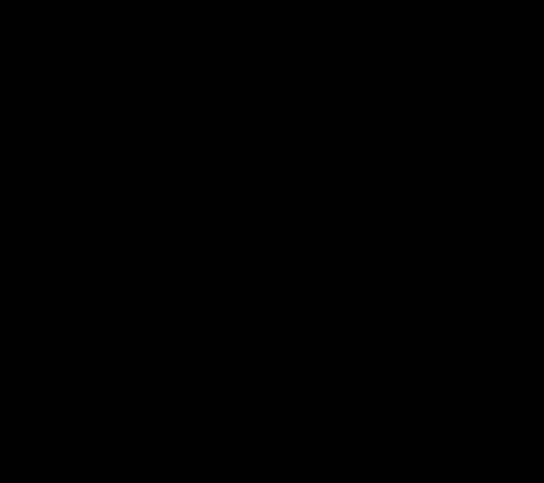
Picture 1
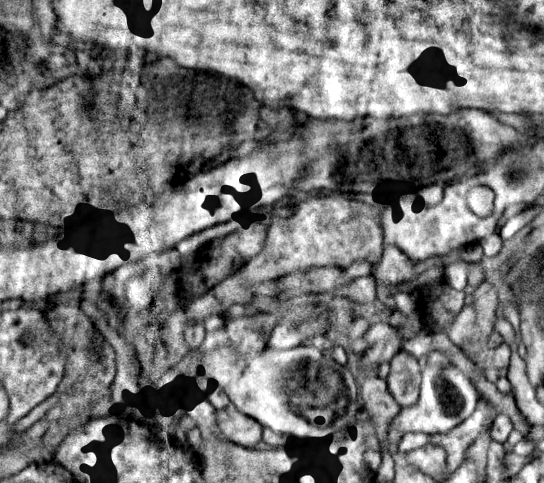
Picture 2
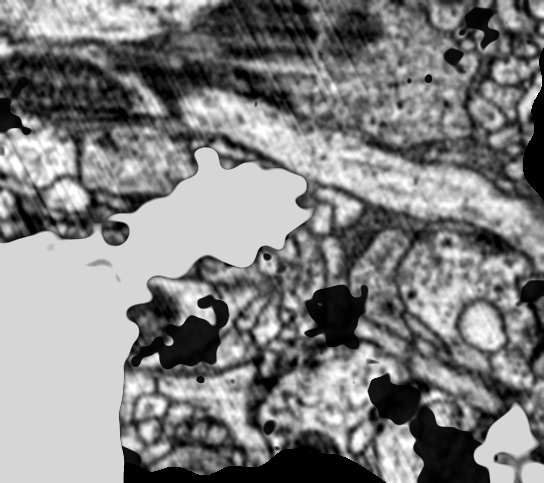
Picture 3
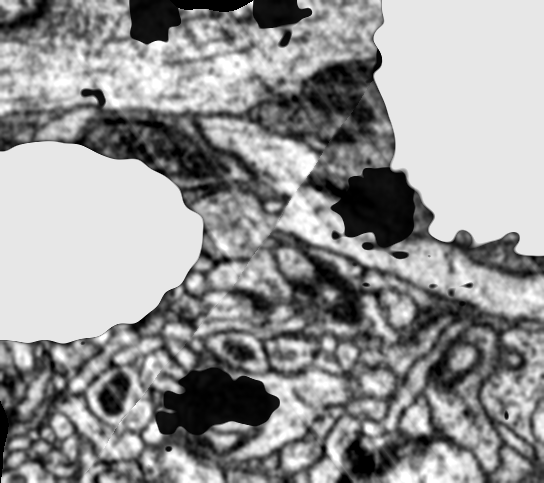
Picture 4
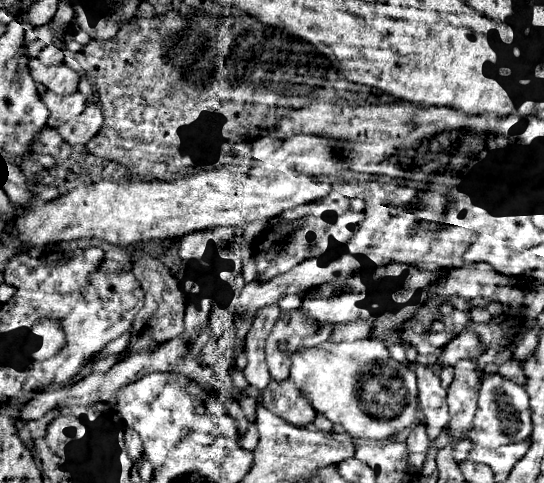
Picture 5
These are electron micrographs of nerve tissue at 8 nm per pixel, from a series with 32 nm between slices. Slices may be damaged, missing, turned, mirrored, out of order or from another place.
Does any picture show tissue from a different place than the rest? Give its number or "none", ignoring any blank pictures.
none

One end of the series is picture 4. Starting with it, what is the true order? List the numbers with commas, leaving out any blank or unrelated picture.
4, 2, 3, 5

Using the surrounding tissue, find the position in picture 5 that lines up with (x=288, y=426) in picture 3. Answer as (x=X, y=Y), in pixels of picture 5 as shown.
(x=220, y=469)

